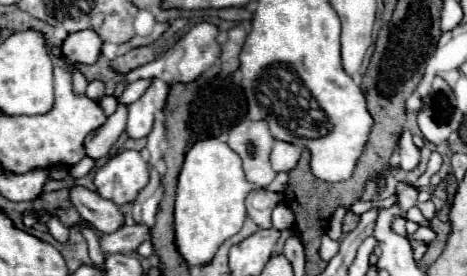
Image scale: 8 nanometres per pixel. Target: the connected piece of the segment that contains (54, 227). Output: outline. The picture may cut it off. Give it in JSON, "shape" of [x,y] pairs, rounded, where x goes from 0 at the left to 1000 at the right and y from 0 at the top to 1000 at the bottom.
{"shape":[[[109,783],[105,804],[101,804],[101,819],[105,819],[105,841],[109,841],[126,877],[143,877],[143,862],[148,862],[148,833],[131,812],[126,783]]]}

